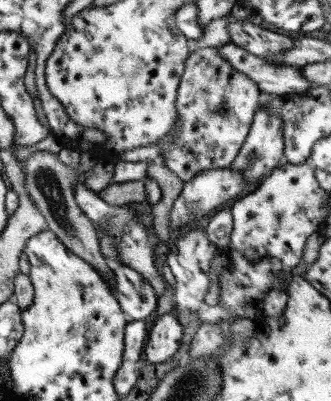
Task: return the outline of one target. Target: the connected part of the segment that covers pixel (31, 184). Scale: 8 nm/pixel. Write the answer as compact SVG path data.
M36 150L36 152L30 153L30 156L22 164L25 189L28 192L28 197L32 199L34 207L40 211L46 228L57 236L57 239L70 253L88 262L88 266L92 266L92 270L96 270L100 280L104 280L113 292L116 285L114 275L107 268L104 262L105 258L100 254L98 237L95 233L96 228L89 218L86 218L80 212L80 208L78 208L74 199L74 193L72 193L73 185L78 182L81 175L88 170L92 170L97 162L91 152L79 153L79 158L80 166L73 169L60 162L57 154L44 150Z

